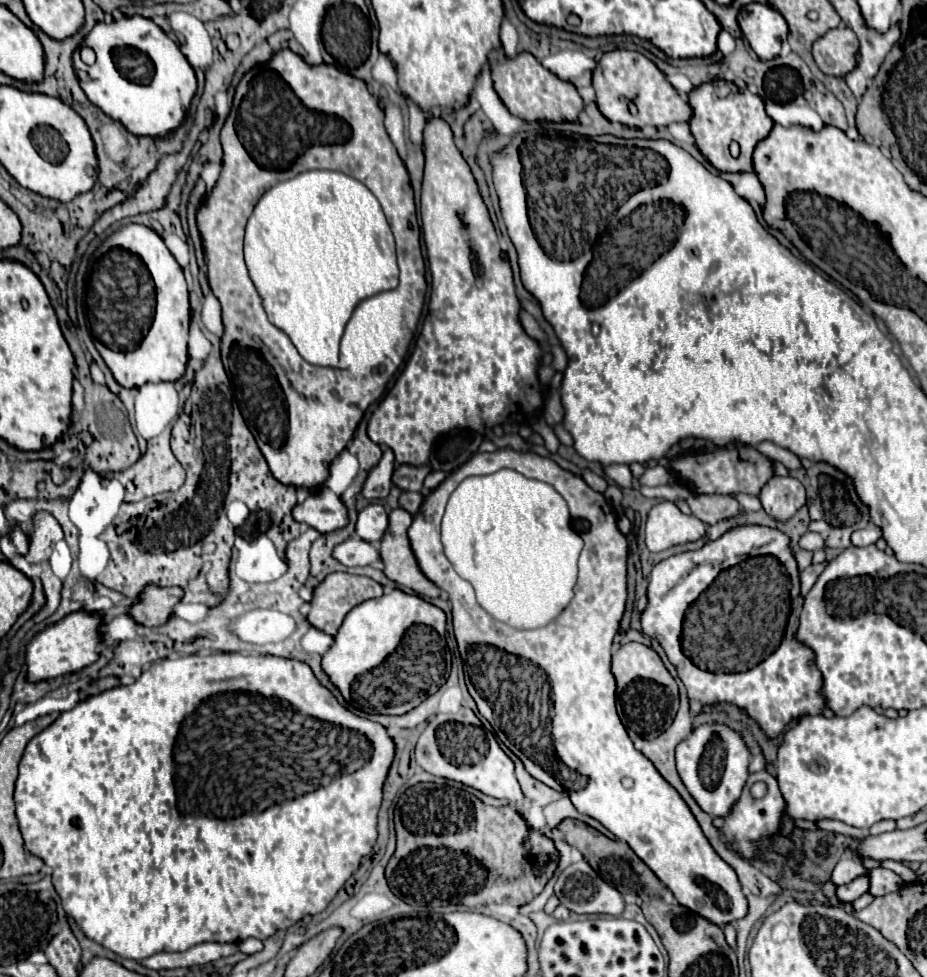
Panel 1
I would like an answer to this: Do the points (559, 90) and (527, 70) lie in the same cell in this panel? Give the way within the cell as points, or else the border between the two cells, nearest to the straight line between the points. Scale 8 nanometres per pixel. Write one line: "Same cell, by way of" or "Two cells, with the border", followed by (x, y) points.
Same cell, by way of (543, 72)

